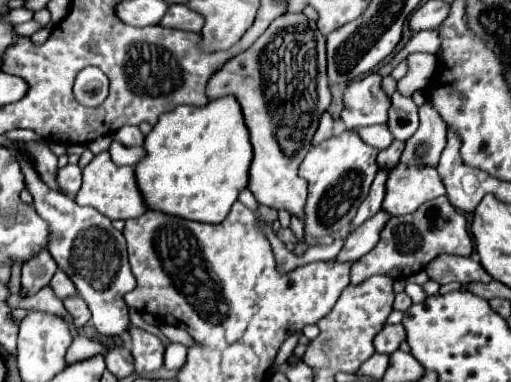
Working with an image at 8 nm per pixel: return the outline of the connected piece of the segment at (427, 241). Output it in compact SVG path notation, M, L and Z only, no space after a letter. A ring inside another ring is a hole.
M443 195L423 203L415 213L403 217L391 217L381 229L379 243L359 261L351 265L351 283L357 285L373 275L387 275L391 279L407 279L409 275L423 271L433 257L441 253L453 253L469 257L473 251L473 241L467 233L465 217L449 203Z

